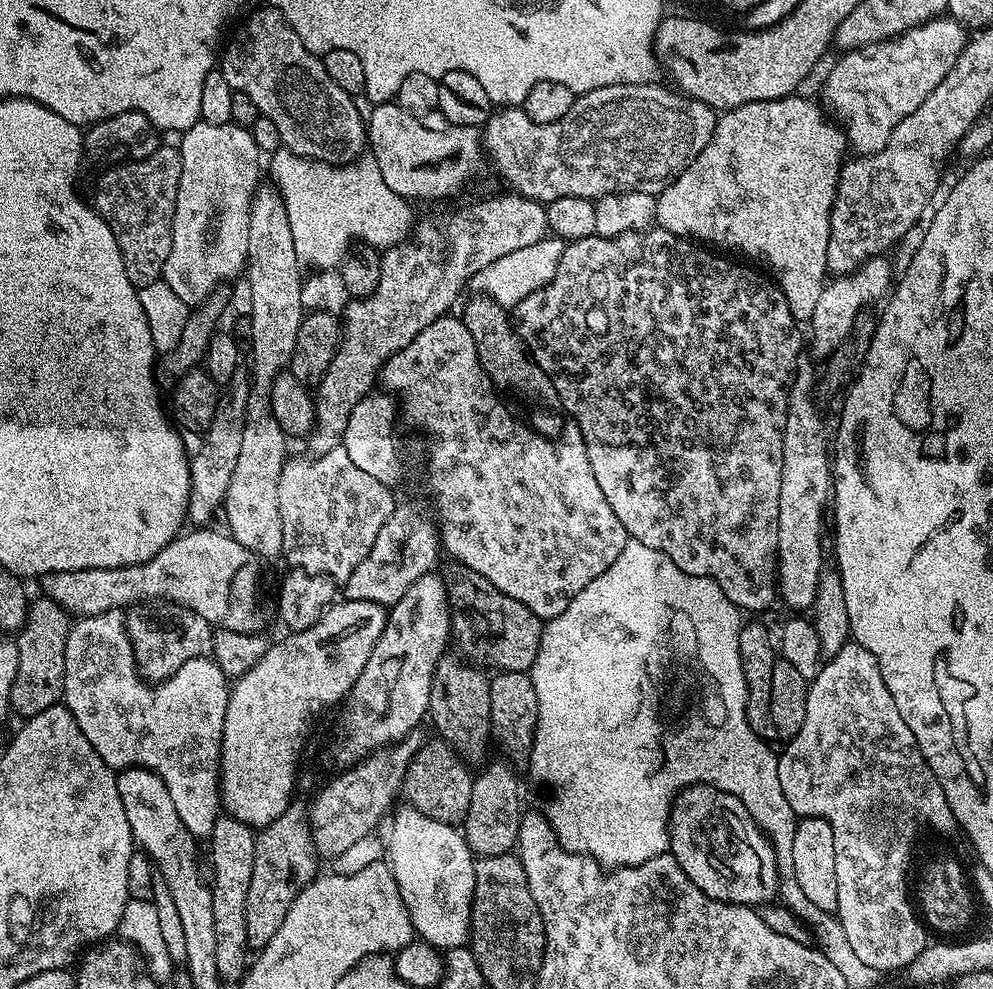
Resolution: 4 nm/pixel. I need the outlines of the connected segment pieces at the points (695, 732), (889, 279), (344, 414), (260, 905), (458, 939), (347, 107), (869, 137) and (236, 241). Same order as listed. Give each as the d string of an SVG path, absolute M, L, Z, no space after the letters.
M629 539L628 545L622 550L622 554L618 554L618 558L614 558L614 562L609 568L602 574L598 574L598 578L594 578L594 582L590 582L590 586L586 586L586 590L579 592L570 602L570 606L566 606L566 610L562 610L562 614L552 617L551 620L544 624L544 633L540 639L538 654L534 658L534 662L530 669L530 675L534 682L534 690L538 694L538 726L536 727L536 737L532 743L530 763L527 767L529 766L528 772L532 775L533 782L548 795L548 805L546 805L545 808L542 808L542 812L543 815L548 817L548 822L551 824L552 830L556 833L556 838L560 841L562 847L567 848L570 852L587 854L608 870L627 868L629 864L641 864L655 856L665 855L666 800L664 804L664 760L701 760L701 762L704 763L704 776L702 776L703 783L713 784L715 788L721 788L723 792L725 792L727 788L732 788L730 794L744 792L744 798L741 802L748 807L750 814L756 820L756 825L766 833L768 839L772 842L772 847L776 849L777 868L780 869L781 873L791 873L791 863L793 861L791 851L793 849L798 817L796 811L790 806L790 802L786 802L786 794L782 794L782 782L778 782L778 756L775 751L772 753L773 745L756 734L746 718L746 678L742 678L742 658L738 654L738 634L740 633L741 623L741 609L736 608L734 602L730 602L730 598L726 598L726 594L722 594L722 590L716 585L715 580L711 580L705 576L691 576L690 574L686 574L682 570L678 570L678 566L674 566L674 562L670 562L670 558L666 558L666 554L662 554L650 546L642 546L642 542Z
M884 254L872 256L861 268L856 268L844 276L836 276L825 283L822 298L818 298L818 306L814 306L810 321L814 355L831 357L832 353L851 337L854 322L867 309L864 307L875 300L883 301L889 295L894 284L894 272L892 276L892 264L888 258Z
M507 194L508 196L494 196L490 200L480 200L477 204L468 204L465 208L460 208L457 212L452 212L449 216L444 216L441 220L424 220L416 228L416 240L411 238L405 239L403 242L395 244L393 248L383 249L380 257L380 277L378 278L378 286L374 290L374 294L362 296L359 298L349 299L347 302L348 309L342 312L342 331L340 334L340 345L334 354L334 362L330 362L330 366L326 370L326 374L321 378L320 383L315 385L314 399L316 401L316 413L314 414L314 422L316 425L312 427L311 432L306 437L306 443L313 457L341 447L346 434L346 422L350 422L350 413L354 411L354 406L358 406L358 402L362 402L364 396L369 395L373 391L372 383L377 383L380 375L380 369L383 368L384 362L389 360L396 352L401 352L406 346L410 346L410 342L414 342L414 338L422 330L426 330L426 326L430 326L430 322L434 322L439 316L445 315L449 311L448 308L460 296L460 291L466 288L471 281L472 276L478 270L482 270L486 266L490 266L494 262L498 262L498 258L506 258L506 254L510 254L514 250L522 250L522 246L534 246L534 242L545 239L549 235L548 219L546 218L546 207L538 200L529 200L527 196L519 194Z
M292 802L280 817L256 832L254 874L250 874L250 891L246 894L246 938L248 947L261 950L270 942L286 919L297 891L318 876L318 853L312 840L309 809Z
M409 804L395 809L386 856L419 939L437 950L465 947L470 940L476 858L463 833Z
M258 8L243 17L244 25L233 34L228 49L225 52L223 49L219 57L218 70L233 90L247 94L253 100L254 106L258 106L260 115L270 118L270 122L278 126L281 145L287 151L308 160L322 160L325 164L337 166L359 161L360 151L365 151L366 148L366 120L362 112L360 116L357 101L349 92L342 90L342 86L330 79L323 59L312 52L298 34L294 34L294 26L286 22L286 18L277 8Z
M937 18L908 28L900 36L844 52L830 78L825 80L822 100L824 98L823 103L842 125L851 151L869 156L882 150L882 146L890 142L894 126L914 114L914 110L930 98L930 90L950 74L969 39L969 33L959 21Z
M199 119L179 137L178 147L182 158L182 178L178 182L178 198L172 219L170 258L166 258L165 284L189 306L201 305L208 296L221 287L223 280L232 282L245 271L248 263L248 235L252 198L260 180L260 147L254 142L251 131L240 124L211 124Z

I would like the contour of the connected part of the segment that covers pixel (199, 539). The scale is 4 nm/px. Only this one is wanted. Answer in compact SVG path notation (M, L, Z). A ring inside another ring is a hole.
M200 526L191 529L192 532L183 533L171 540L158 554L154 554L152 560L134 566L50 572L47 576L39 577L38 584L41 588L39 591L54 602L58 602L58 606L62 606L76 618L102 614L106 610L115 608L124 610L131 605L145 602L167 602L194 610L196 614L207 620L208 624L217 629L228 629L236 633L259 633L264 630L264 616L258 606L256 592L253 589L256 584L255 553L237 542L231 533L211 528L210 526Z

